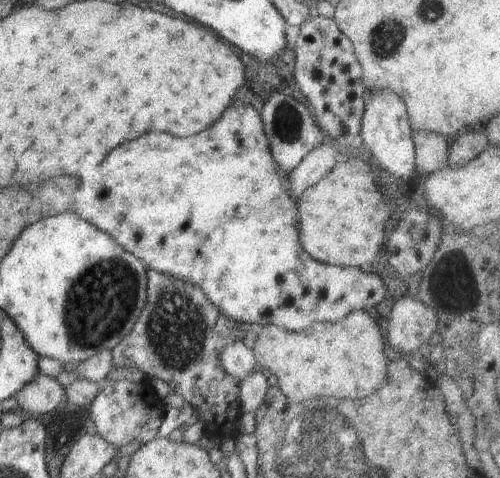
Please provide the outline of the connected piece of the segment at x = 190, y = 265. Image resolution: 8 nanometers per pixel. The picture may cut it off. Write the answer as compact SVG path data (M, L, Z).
M234 102L232 106L228 106L224 110L224 114L220 116L220 120L216 124L212 124L210 128L206 128L204 132L200 132L196 136L174 138L166 132L152 132L152 134L144 134L144 136L112 150L108 154L108 158L102 162L102 172L100 172L100 166L96 166L94 170L88 170L86 178L82 178L80 188L74 196L73 211L84 220L96 225L96 228L102 232L107 232L124 250L132 253L146 264L146 267L150 267L160 274L188 281L201 288L219 312L223 312L228 318L239 323L256 322L264 327L274 325L287 331L298 332L311 327L314 323L338 322L348 313L360 309L366 311L380 304L386 296L386 285L380 275L373 273L368 268L340 267L317 261L301 247L298 216L296 216L297 200L293 197L290 182L289 173L285 173L273 159L271 146L263 131L263 122L259 113L250 104Z

